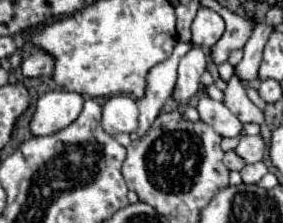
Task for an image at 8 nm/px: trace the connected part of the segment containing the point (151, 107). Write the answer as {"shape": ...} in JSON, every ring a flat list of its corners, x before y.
{"shape":[[179,41,171,53,171,57,159,65,155,65,147,75,147,95,137,101,139,105,139,127,131,133,131,139,139,139,153,119,159,115,165,101,171,97,177,81,177,63,191,49,191,43]]}

